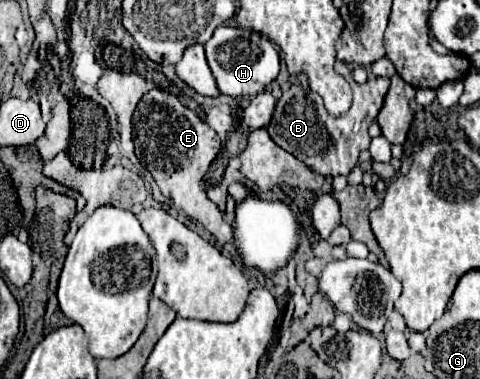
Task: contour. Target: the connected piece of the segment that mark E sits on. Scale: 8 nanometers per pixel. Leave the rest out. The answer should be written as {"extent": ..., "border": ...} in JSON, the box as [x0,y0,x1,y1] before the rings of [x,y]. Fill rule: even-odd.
{"extent":[133,88,233,246],"border":[[[153,88],[141,98],[141,104],[137,104],[137,112],[133,114],[133,142],[137,156],[155,178],[163,196],[191,220],[203,224],[203,228],[217,238],[217,246],[231,244],[233,228],[225,224],[223,214],[201,188],[201,180],[207,174],[209,164],[221,150],[219,136],[195,112],[185,108],[177,96]]]}

